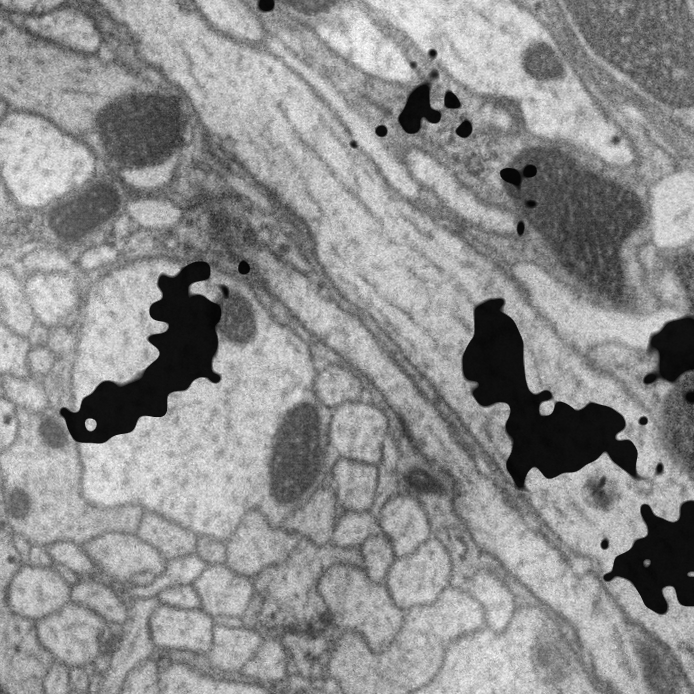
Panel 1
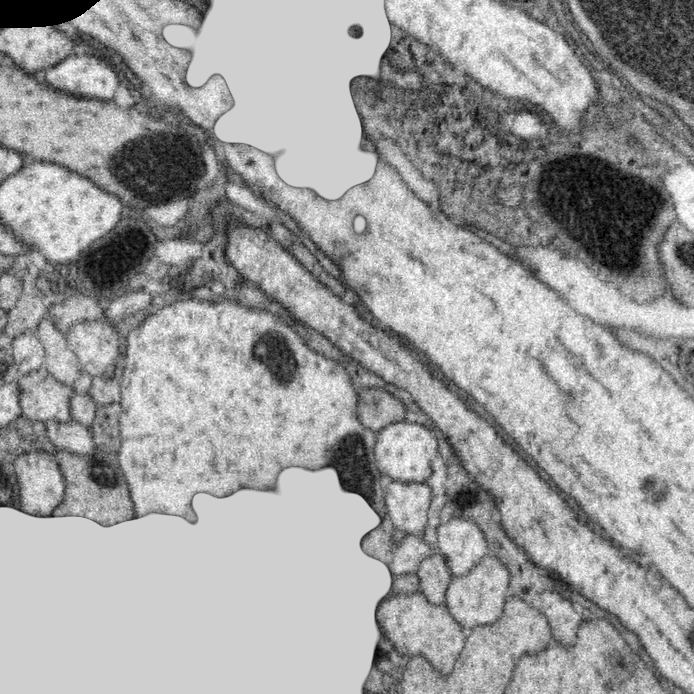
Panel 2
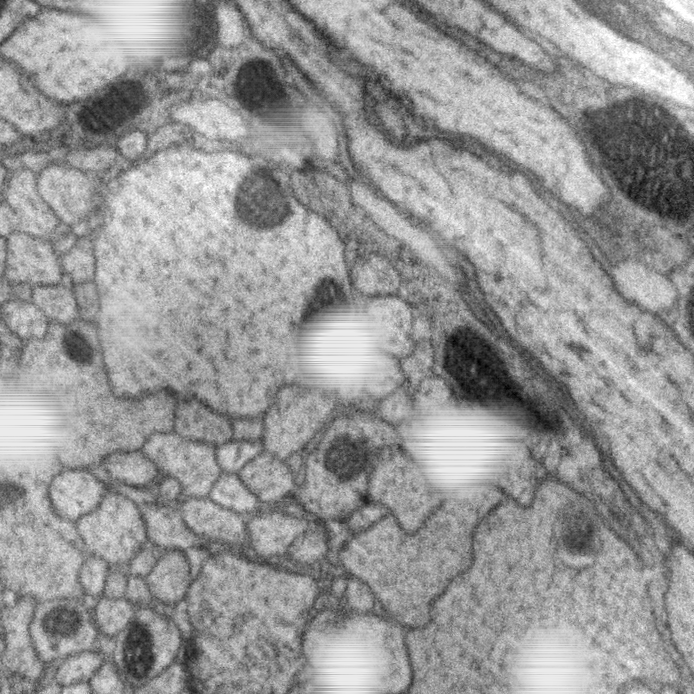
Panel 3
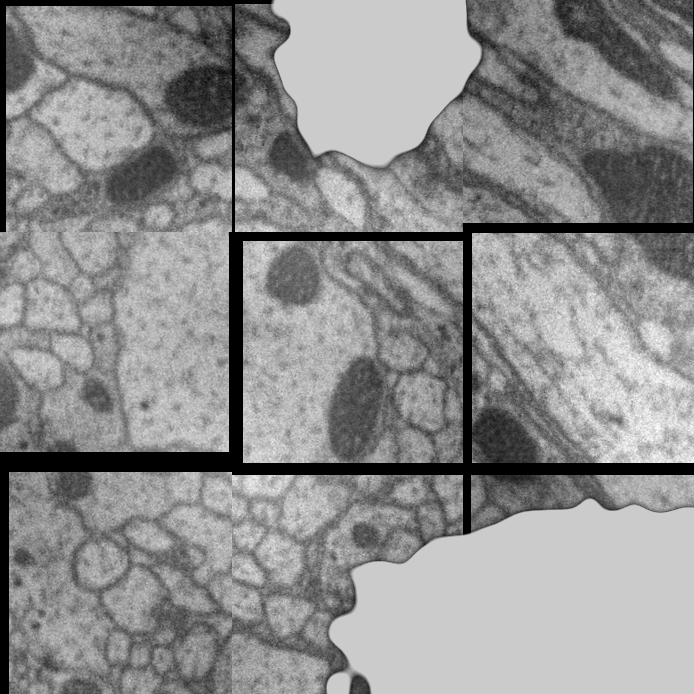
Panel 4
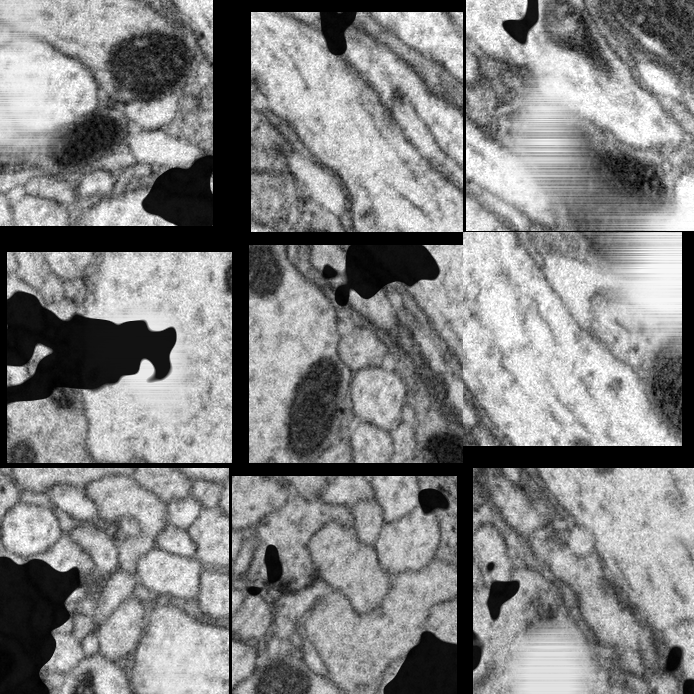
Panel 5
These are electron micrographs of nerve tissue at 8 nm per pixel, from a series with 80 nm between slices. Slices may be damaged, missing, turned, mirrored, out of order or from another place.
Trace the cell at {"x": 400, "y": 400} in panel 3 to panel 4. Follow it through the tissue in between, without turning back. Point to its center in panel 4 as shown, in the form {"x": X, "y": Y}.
{"x": 411, "y": 492}

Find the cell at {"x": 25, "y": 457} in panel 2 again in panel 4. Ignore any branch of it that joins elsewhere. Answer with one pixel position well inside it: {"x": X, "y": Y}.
{"x": 45, "y": 372}

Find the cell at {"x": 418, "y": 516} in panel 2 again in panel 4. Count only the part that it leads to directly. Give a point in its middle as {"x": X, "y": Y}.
{"x": 416, "y": 451}

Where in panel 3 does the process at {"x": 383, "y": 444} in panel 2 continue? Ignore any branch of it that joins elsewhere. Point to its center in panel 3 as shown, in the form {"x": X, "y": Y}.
{"x": 390, "y": 321}

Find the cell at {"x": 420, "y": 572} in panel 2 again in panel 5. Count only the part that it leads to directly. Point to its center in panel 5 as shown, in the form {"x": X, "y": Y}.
{"x": 369, "y": 518}

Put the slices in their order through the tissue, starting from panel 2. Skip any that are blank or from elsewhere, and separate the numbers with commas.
2, 1, 5, 4, 3

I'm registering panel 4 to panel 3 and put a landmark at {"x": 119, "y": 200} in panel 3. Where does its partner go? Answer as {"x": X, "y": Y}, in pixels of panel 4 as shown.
{"x": 144, "y": 250}

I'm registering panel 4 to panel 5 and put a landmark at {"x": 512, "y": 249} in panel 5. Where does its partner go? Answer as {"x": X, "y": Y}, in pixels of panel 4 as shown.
{"x": 566, "y": 263}

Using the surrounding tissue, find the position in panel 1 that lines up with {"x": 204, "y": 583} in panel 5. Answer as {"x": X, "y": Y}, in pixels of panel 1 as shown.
{"x": 222, "y": 635}

